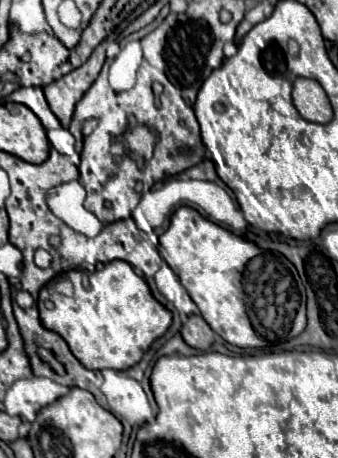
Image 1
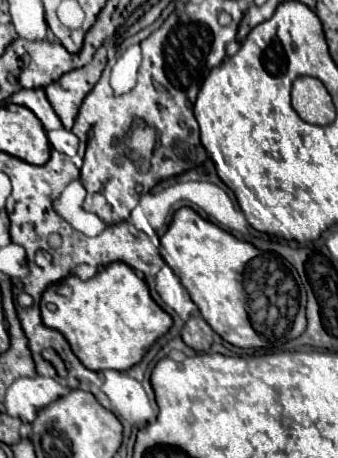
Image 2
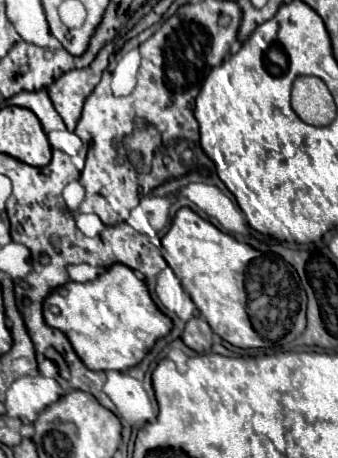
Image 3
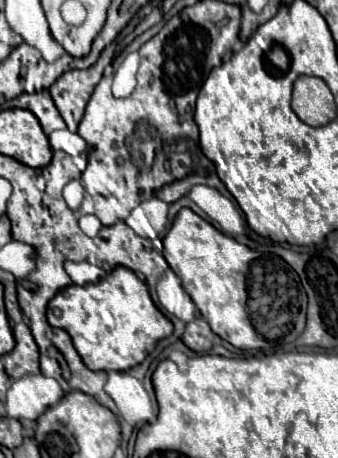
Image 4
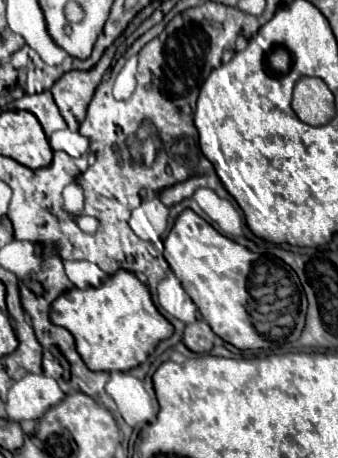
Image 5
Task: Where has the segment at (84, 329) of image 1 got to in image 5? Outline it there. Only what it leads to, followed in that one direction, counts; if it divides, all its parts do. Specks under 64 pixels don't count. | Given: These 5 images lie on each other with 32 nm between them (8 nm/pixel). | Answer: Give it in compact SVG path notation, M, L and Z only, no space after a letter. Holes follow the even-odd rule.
M118 270L98 288L70 290L52 302L50 318L76 338L78 354L94 372L128 372L146 362L156 346L174 334L172 324L156 310L148 288L126 270Z

